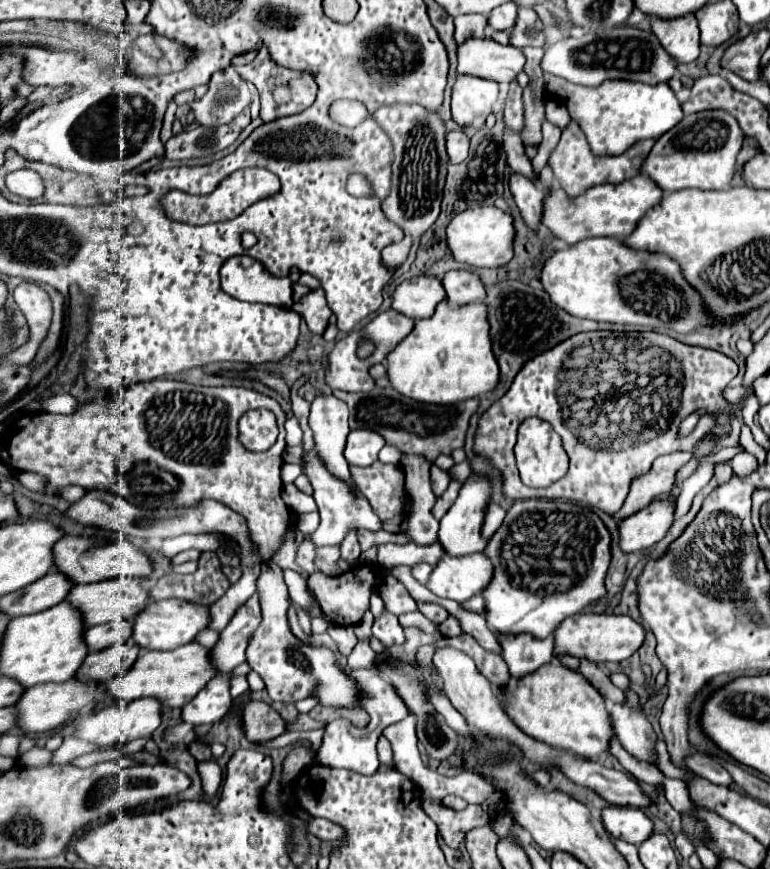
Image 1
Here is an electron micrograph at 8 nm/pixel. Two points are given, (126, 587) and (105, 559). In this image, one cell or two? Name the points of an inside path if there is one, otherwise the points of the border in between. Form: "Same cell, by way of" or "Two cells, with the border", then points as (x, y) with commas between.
Two cells, with the border (73, 585), (93, 584), (96, 582), (103, 582), (104, 580), (113, 580), (122, 576), (141, 579)

